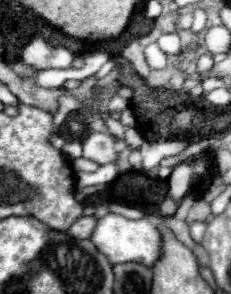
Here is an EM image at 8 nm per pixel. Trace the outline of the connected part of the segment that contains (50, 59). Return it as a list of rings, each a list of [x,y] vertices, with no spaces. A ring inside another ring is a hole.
[[[42,36],[32,38],[22,52],[22,62],[34,70],[50,70],[50,68],[70,68],[72,60],[76,58],[74,52],[68,48],[48,42]]]

